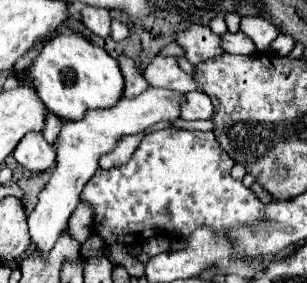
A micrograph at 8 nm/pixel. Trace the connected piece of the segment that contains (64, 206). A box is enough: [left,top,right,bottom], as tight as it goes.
[29,88,185,258]

